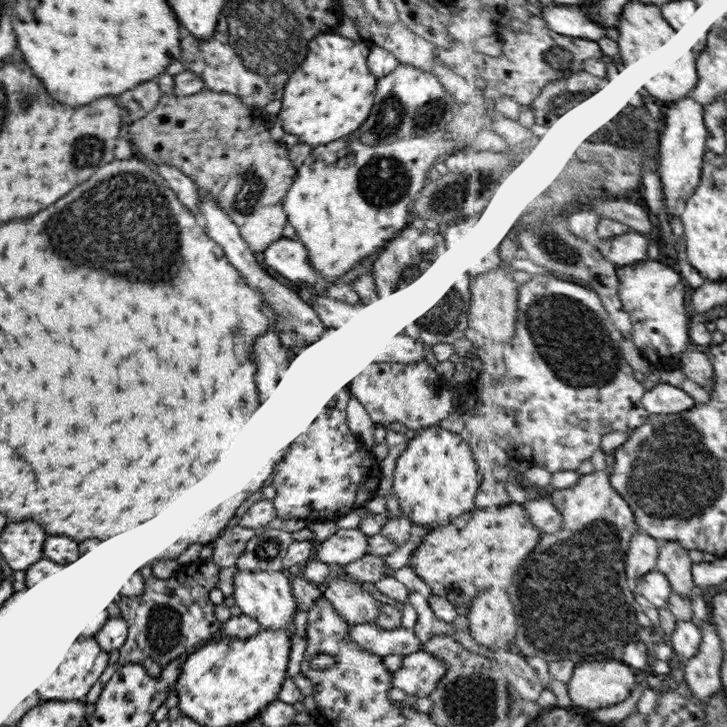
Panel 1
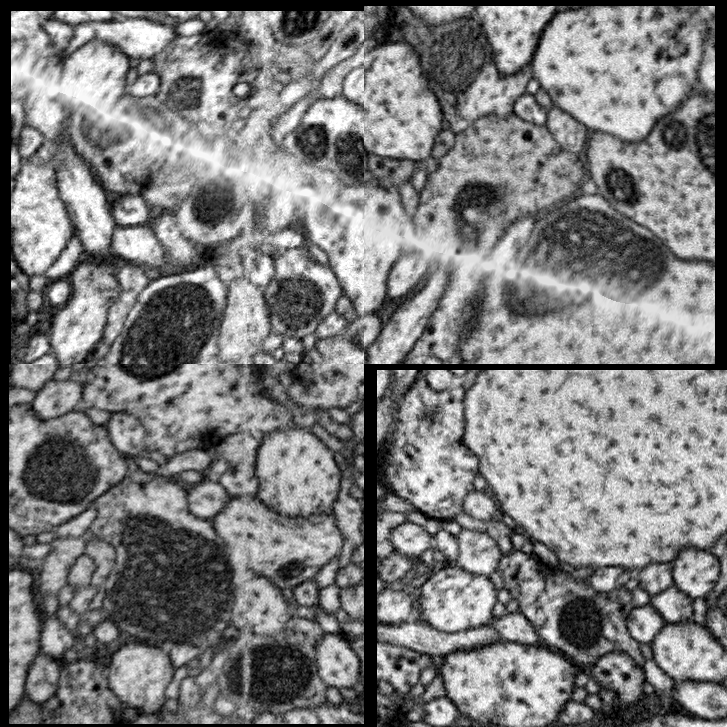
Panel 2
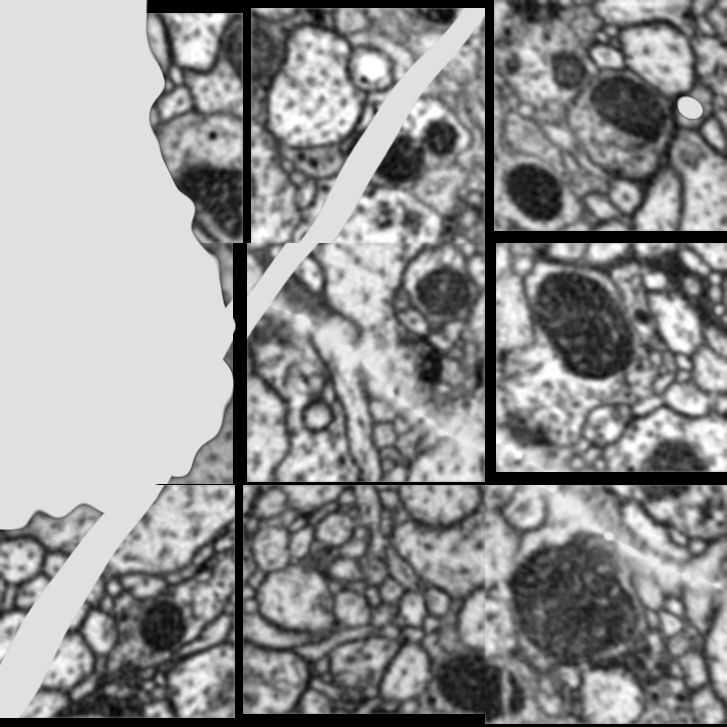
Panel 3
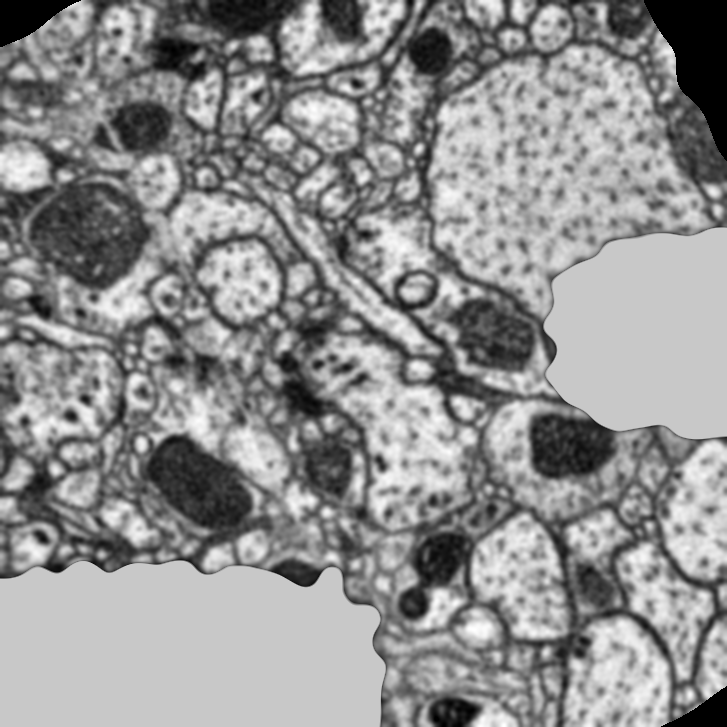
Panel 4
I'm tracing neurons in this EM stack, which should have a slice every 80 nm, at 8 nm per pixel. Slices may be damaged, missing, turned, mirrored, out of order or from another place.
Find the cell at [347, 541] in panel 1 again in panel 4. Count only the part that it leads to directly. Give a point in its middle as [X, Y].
[335, 202]

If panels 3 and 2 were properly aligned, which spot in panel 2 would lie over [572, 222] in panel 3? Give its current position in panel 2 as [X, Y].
[180, 231]

